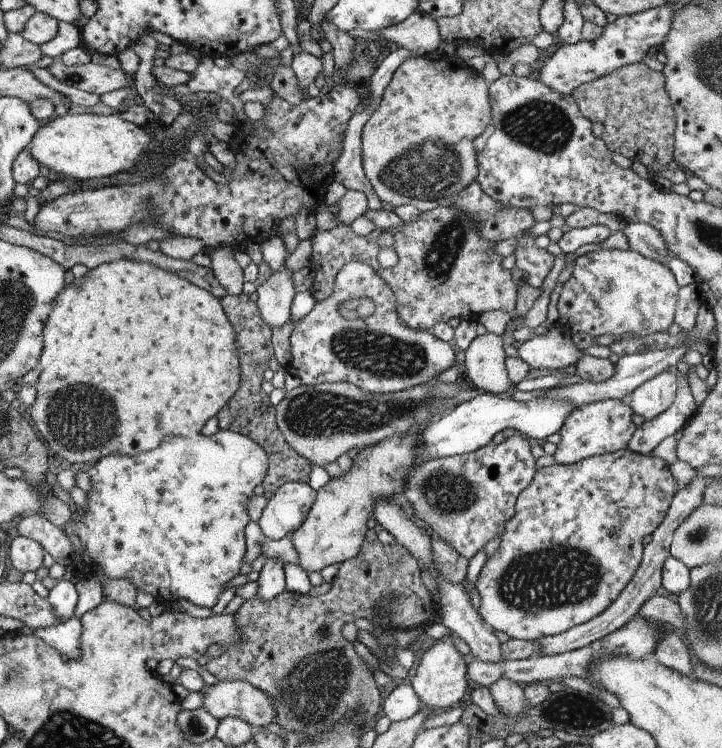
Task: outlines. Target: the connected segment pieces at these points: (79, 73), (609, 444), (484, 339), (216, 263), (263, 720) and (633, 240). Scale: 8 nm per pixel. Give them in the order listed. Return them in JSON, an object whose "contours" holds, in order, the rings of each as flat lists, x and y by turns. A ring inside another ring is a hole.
{"contours":[[[55,57,47,70,63,85,97,96,134,86,134,76,129,76,121,68,107,68,90,62,67,67]],[[626,399,596,401,592,404,573,407,557,432,559,443,553,455,555,463,569,465,594,455,626,449,628,441,636,430,631,422,631,415,632,411]],[[485,333,473,337,464,351,467,385,493,395,507,392,512,385,504,368,502,336]],[[223,246,206,252,211,258,210,270,217,283,225,290,225,293,241,295,244,279,242,278,242,269,232,258,233,250]],[[217,681,200,689,202,706,218,722,225,718,243,720,250,727,266,727,273,721,274,709,267,696,244,681]],[[628,223,622,233,627,239,629,251,637,252,641,257,662,258,670,253,658,231,649,224]]]}

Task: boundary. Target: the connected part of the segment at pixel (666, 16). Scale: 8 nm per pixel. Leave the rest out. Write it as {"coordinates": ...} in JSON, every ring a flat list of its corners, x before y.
{"coordinates":[[667,2,655,9,648,9,636,14,617,17,611,23,608,23,602,28,601,35,596,40,581,40,573,45,559,46,559,48,557,48,557,50,547,58,547,60,543,60,543,62,539,64,538,71,534,75,534,78,542,86,549,88,552,92,568,96,583,84,611,75,614,71,617,71,623,66,641,63,644,55,648,54,648,51,660,50,665,36,668,34,670,23,674,18,675,12,671,12,670,8,670,5,672,4,673,3]]}

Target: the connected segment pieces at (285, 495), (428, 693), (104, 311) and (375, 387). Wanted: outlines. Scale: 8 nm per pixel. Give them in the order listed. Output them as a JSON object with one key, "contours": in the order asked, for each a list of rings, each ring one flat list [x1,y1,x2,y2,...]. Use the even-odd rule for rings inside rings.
{"contours":[[[290,481,266,500,262,516,255,520,261,533,271,541,290,536,305,520,314,502,314,492,307,483]],[[451,632,443,635,441,640,435,640,435,644,427,650,417,668,415,676,411,680,411,689,415,696,418,697,418,711,437,713,455,706,462,697,467,696,468,683,465,679,466,665,461,659,461,654,455,650,449,636,455,636]],[[119,260,101,264,85,275,65,285,52,303,42,331,42,348,38,359,39,378,35,382,35,400,29,410,29,418,35,424,41,441,47,444,56,456,70,464,93,464,107,456,126,455,135,457,159,447,163,438,181,436,195,437,207,420,217,415,235,395,239,387,240,367,236,354,236,335,221,306,209,292,180,280,171,272,156,268,147,262]],[[350,261,346,263,335,276,331,295,320,302,315,302,313,309,306,315,303,316,303,319,297,324,292,324,292,332,289,336,289,345,290,345,290,362,285,366,285,372,294,375,299,378,302,385,317,385,320,383,339,383,347,382,357,386,360,390,363,390,365,393,395,393,396,391,403,391,404,389,409,389,410,387,415,387,416,385,423,385,429,380,432,380,435,376,444,372,449,366,453,364,455,346,451,343,445,343,444,341,438,340,436,337,433,337,429,331,413,331,411,328,404,326,402,321,399,321,399,318,396,316,396,311,394,308,395,300,391,290,388,288,388,285,373,271,371,266,364,264,360,261],[358,298,369,298,373,301,375,305,375,311,371,316,367,318,355,318,352,319,345,315,344,318,341,318,339,315,339,304,349,300,355,300]]]}

